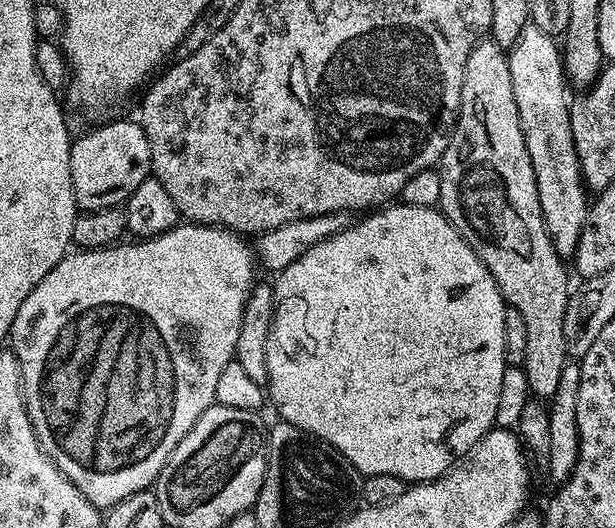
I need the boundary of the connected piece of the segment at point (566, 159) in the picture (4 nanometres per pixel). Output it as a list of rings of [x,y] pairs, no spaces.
[[[527,24],[520,32],[517,42],[509,47],[508,72],[512,72],[512,96],[516,96],[516,112],[520,116],[520,128],[524,132],[524,144],[528,148],[528,156],[532,160],[546,230],[550,234],[558,255],[564,260],[573,259],[576,244],[580,240],[582,225],[586,219],[588,187],[582,180],[580,164],[574,147],[572,124],[570,123],[571,99],[566,98],[568,83],[562,69],[562,51],[555,35],[544,32],[533,24]]]

